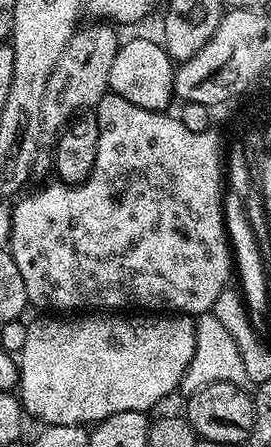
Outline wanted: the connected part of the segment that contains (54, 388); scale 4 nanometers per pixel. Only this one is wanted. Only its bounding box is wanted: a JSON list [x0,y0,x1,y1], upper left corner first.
[19,311,197,427]

